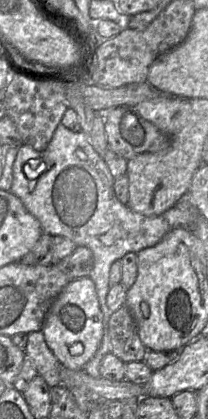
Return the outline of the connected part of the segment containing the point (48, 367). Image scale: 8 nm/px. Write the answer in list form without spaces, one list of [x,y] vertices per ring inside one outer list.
[[[41,330],[28,333],[24,352],[50,388],[60,385],[61,364],[48,347]]]

